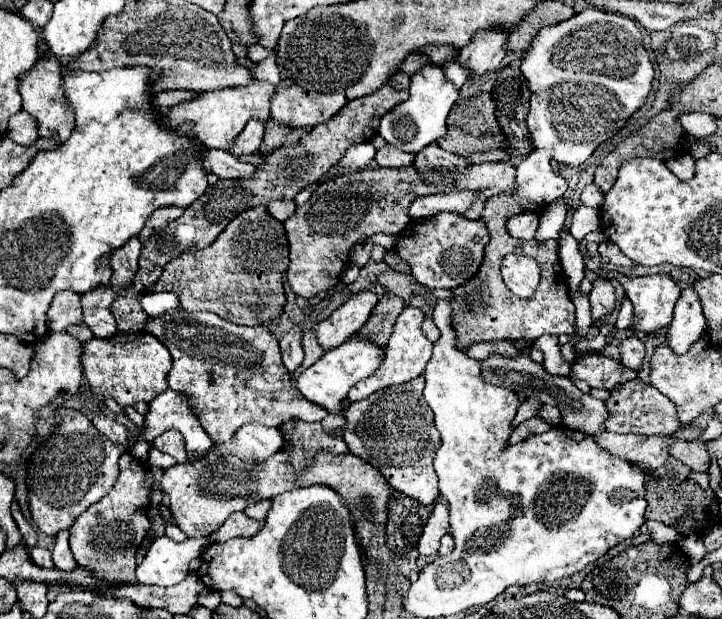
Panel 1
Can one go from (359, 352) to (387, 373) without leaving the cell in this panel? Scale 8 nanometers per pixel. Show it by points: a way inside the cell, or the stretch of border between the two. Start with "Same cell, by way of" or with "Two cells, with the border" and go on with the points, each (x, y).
Two cells, with the border (350, 403), (348, 395), (351, 387), (379, 369), (384, 359), (384, 348)

